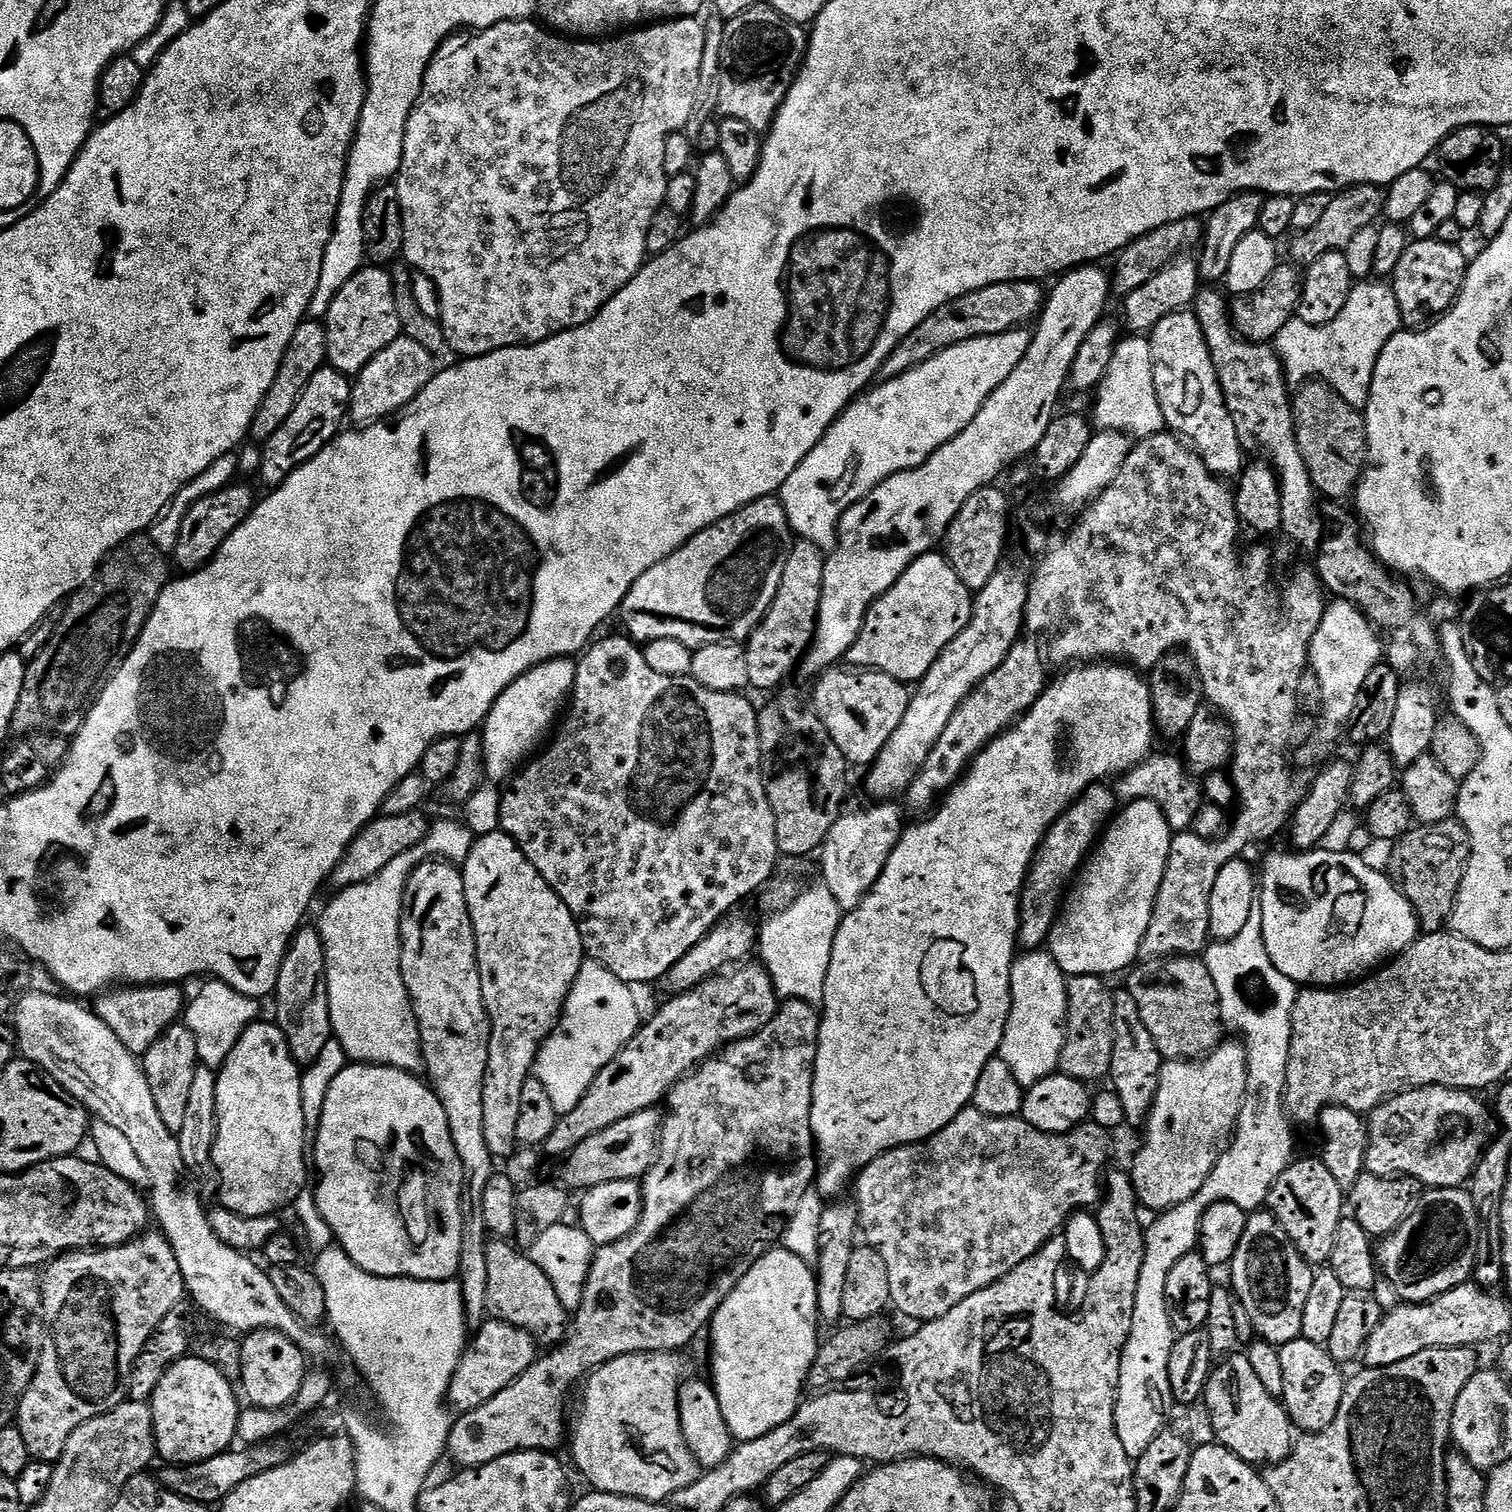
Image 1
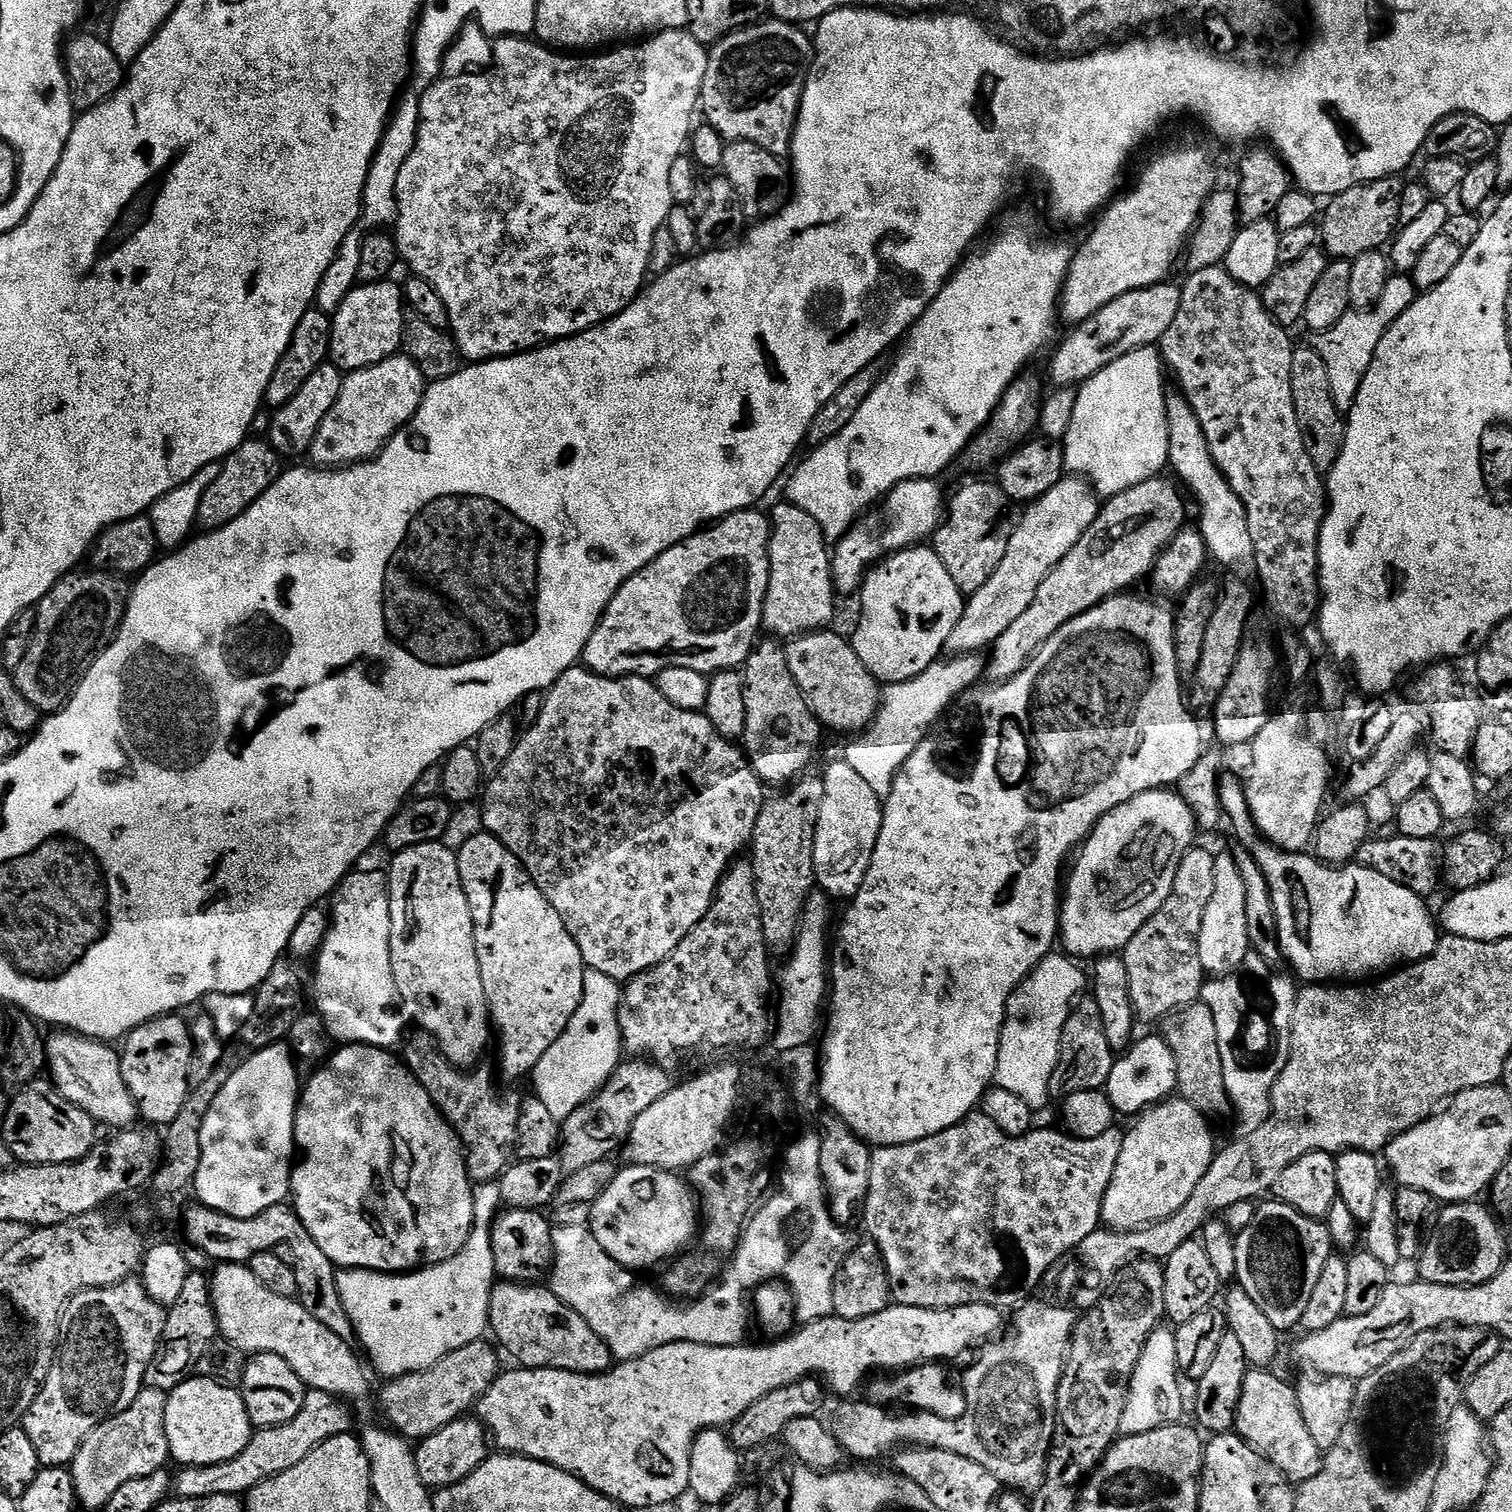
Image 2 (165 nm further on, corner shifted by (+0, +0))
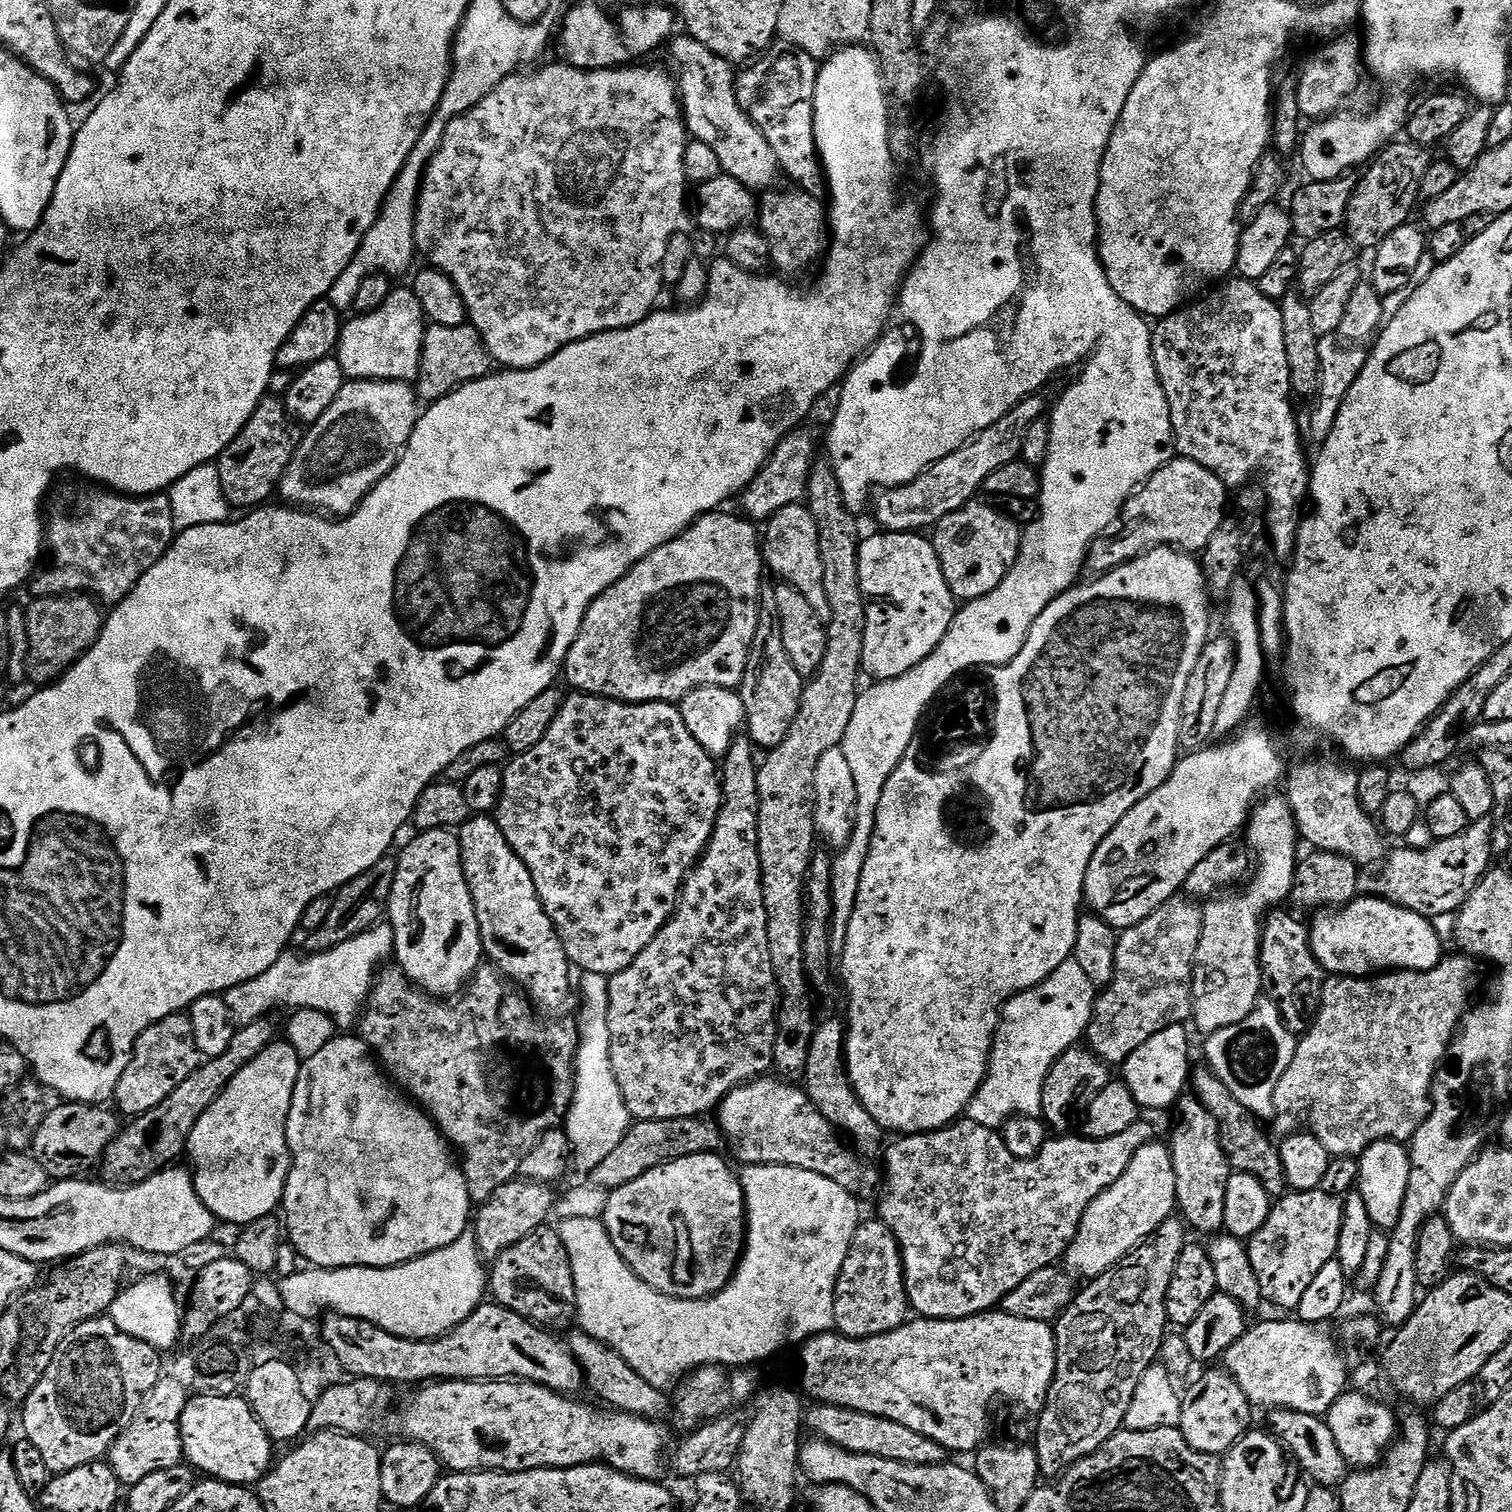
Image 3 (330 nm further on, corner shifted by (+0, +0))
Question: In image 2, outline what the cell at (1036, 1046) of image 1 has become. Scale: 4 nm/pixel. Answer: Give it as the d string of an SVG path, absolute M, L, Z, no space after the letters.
M1060 950L1042 958L1036 969L1014 990L1008 1000L1008 1011L1004 1013L994 1084L1002 1090L1010 1090L1010 1094L1018 1094L1018 1098L1034 1110L1050 1104L1050 1078L1054 1066L1058 1066L1068 1014L1077 1003L1079 992L1086 988L1085 969L1083 972L1076 964L1079 963L1073 957Z

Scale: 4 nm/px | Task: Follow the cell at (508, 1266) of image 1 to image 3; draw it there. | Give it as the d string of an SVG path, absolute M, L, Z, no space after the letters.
M575 1330L566 1336L566 1343L572 1351L572 1357L578 1362L578 1366L584 1372L584 1378L589 1389L593 1388L601 1396L603 1403L609 1409L620 1412L629 1412L635 1416L644 1416L647 1420L663 1421L664 1415L669 1415L670 1400L661 1389L650 1386L638 1370L630 1370L630 1362L622 1358L610 1346L602 1341L588 1336L583 1330Z

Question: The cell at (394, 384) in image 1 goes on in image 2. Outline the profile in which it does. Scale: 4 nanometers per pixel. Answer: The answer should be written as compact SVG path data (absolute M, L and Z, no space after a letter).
M397 354L378 362L369 368L357 372L349 372L344 376L344 385L338 394L338 402L334 402L334 410L326 414L322 426L312 443L311 463L325 470L348 468L352 464L362 464L378 455L381 448L392 439L399 428L412 420L412 415L424 397L426 381L418 366L406 354Z

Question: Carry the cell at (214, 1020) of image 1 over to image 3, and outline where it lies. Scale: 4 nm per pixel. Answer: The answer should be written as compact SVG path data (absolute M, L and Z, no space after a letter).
M388 922L378 923L369 932L358 934L325 952L295 956L292 950L285 951L278 962L266 970L266 974L258 974L258 978L250 978L250 982L242 982L223 993L226 1010L232 1016L232 1023L239 1026L263 1020L271 1013L268 1012L271 1008L289 1004L292 1010L322 1010L322 1014L329 1016L337 1029L351 1029L348 1027L357 1023L378 969L393 952L394 934Z

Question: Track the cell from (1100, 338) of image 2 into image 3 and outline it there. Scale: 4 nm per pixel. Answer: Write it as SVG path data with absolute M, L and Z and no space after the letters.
M1040 394L1027 396L1022 402L1018 402L1018 406L998 418L994 426L979 432L968 443L954 450L954 454L931 464L909 484L877 491L874 508L876 504L876 520L881 524L879 527L886 532L928 530L939 520L946 518L946 514L952 514L954 510L973 503L975 496L972 495L975 492L977 495L983 489L986 478L990 478L994 470L1002 470L1002 466L1020 459L1024 432L1030 430L1032 423L1045 415L1042 397Z

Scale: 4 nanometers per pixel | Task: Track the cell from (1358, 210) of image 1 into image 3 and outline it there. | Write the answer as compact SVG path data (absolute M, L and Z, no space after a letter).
M1393 142L1383 149L1367 165L1364 177L1356 180L1356 189L1350 198L1346 231L1348 239L1357 249L1375 250L1382 241L1398 226L1409 223L1413 219L1412 211L1420 200L1420 183L1426 178L1426 170L1434 163L1429 149L1411 142Z

